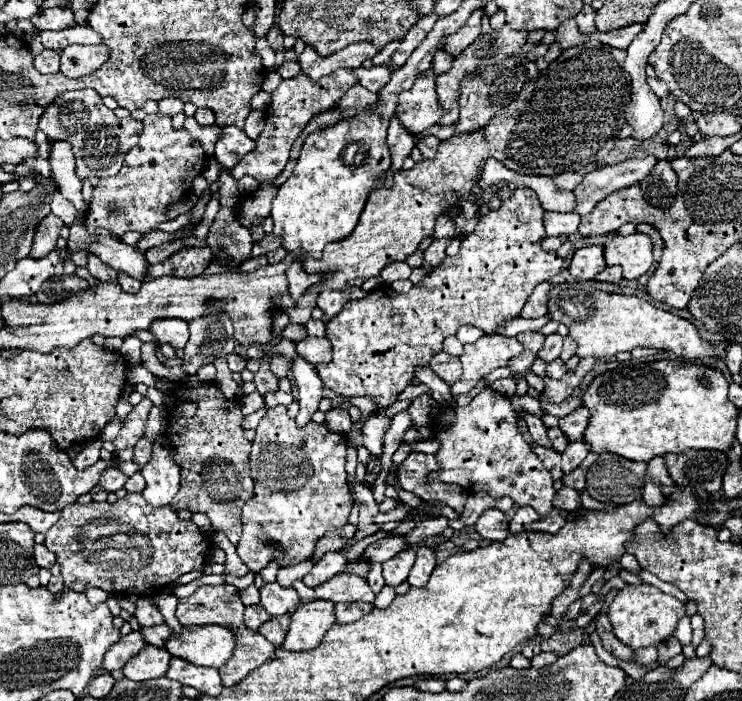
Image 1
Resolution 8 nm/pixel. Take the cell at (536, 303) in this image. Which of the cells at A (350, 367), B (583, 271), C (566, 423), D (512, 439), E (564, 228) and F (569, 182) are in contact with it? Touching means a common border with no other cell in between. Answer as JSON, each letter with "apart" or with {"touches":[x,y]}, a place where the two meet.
{"A":{"touches":[530,294]},"B":"apart","C":"apart","D":"apart","E":"apart","F":"apart"}

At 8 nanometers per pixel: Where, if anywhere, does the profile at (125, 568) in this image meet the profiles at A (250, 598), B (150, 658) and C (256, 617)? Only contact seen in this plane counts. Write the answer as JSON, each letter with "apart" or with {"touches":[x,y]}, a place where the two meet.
{"A":"apart","B":"apart","C":"apart"}

